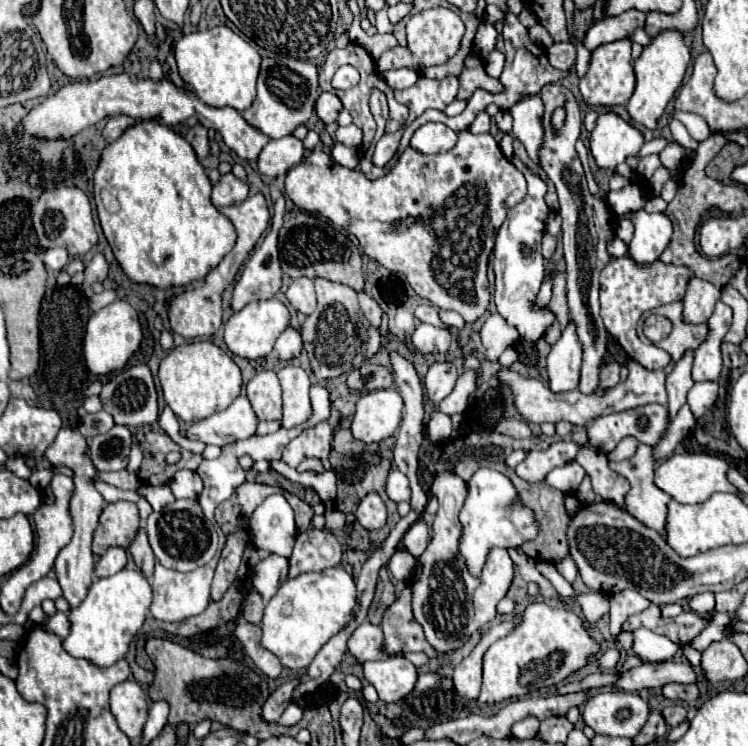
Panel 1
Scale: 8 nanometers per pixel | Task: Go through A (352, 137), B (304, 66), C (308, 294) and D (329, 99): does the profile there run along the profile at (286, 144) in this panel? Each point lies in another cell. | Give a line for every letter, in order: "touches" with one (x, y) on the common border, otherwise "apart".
A: apart
B: touches (283, 136)
C: apart
D: apart

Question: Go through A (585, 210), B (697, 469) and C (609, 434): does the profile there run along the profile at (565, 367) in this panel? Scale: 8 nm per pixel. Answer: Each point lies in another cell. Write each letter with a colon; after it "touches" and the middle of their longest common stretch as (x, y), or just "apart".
A: touches (582, 351)
B: apart
C: apart

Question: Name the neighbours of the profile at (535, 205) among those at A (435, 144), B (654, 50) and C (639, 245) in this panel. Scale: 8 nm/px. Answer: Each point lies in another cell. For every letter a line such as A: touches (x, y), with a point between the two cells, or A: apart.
A: apart
B: apart
C: apart

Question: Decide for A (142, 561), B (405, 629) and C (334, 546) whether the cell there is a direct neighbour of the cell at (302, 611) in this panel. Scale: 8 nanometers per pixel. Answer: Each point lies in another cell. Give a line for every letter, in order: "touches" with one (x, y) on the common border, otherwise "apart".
A: apart
B: apart
C: touches (314, 570)

